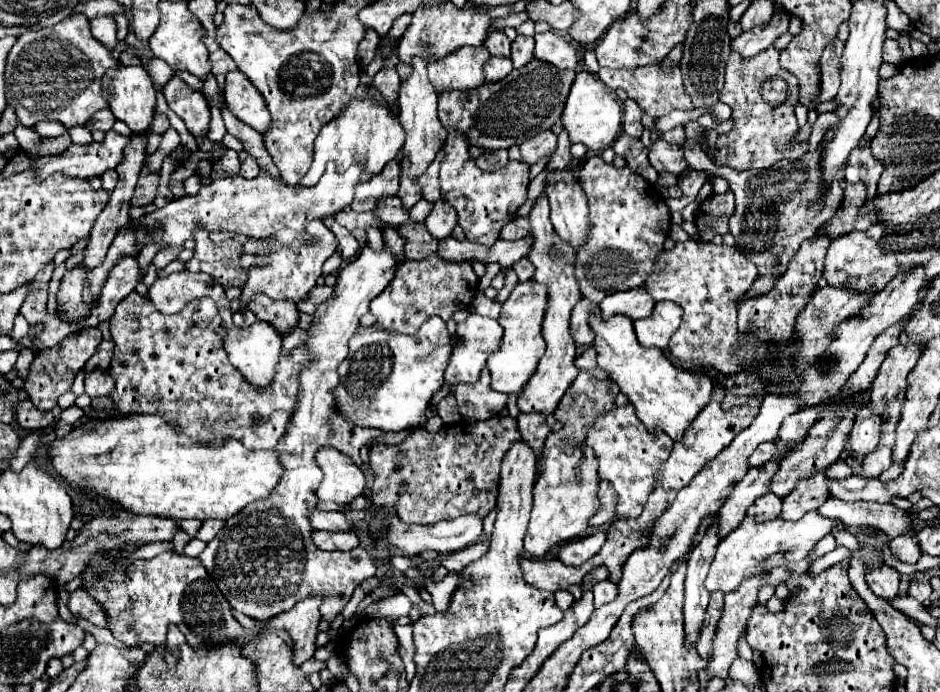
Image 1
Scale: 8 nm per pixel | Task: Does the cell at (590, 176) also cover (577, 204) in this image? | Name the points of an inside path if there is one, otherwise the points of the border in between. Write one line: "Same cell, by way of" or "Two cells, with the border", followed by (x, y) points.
Two cells, with the border (577, 174), (580, 185), (583, 187), (584, 193), (587, 195), (588, 198), (590, 222), (590, 230), (588, 231), (586, 242), (577, 250)

